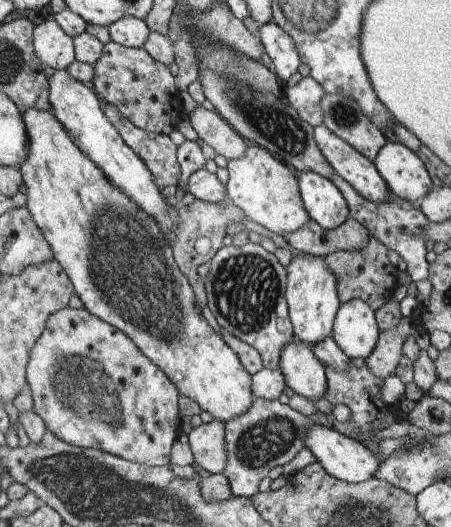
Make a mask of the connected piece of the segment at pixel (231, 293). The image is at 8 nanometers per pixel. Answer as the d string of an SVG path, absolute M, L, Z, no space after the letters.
M252 242L242 247L222 246L209 265L208 275L204 277L207 304L216 317L218 325L223 331L228 331L234 337L238 337L259 351L264 368L278 368L284 345L294 338L285 294L286 268L278 262L273 253L268 252L260 243L253 244Z

